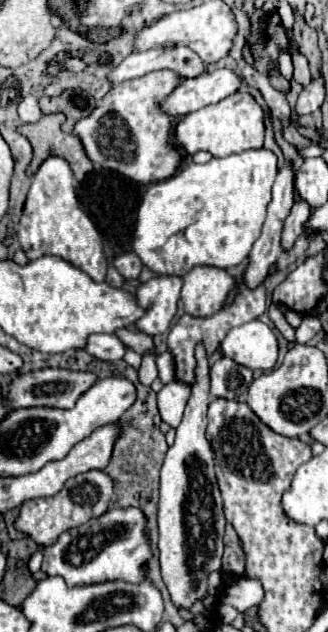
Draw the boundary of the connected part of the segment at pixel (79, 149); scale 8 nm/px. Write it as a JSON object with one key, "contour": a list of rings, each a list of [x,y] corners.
{"contour":[[[51,114],[51,116],[43,116],[35,124],[23,124],[17,128],[17,132],[23,134],[33,146],[33,160],[27,168],[27,176],[33,176],[39,164],[53,154],[63,156],[69,162],[77,180],[83,180],[85,174],[93,170],[91,160],[87,158],[79,136],[65,134],[61,130],[63,122],[65,122],[63,114]]]}

